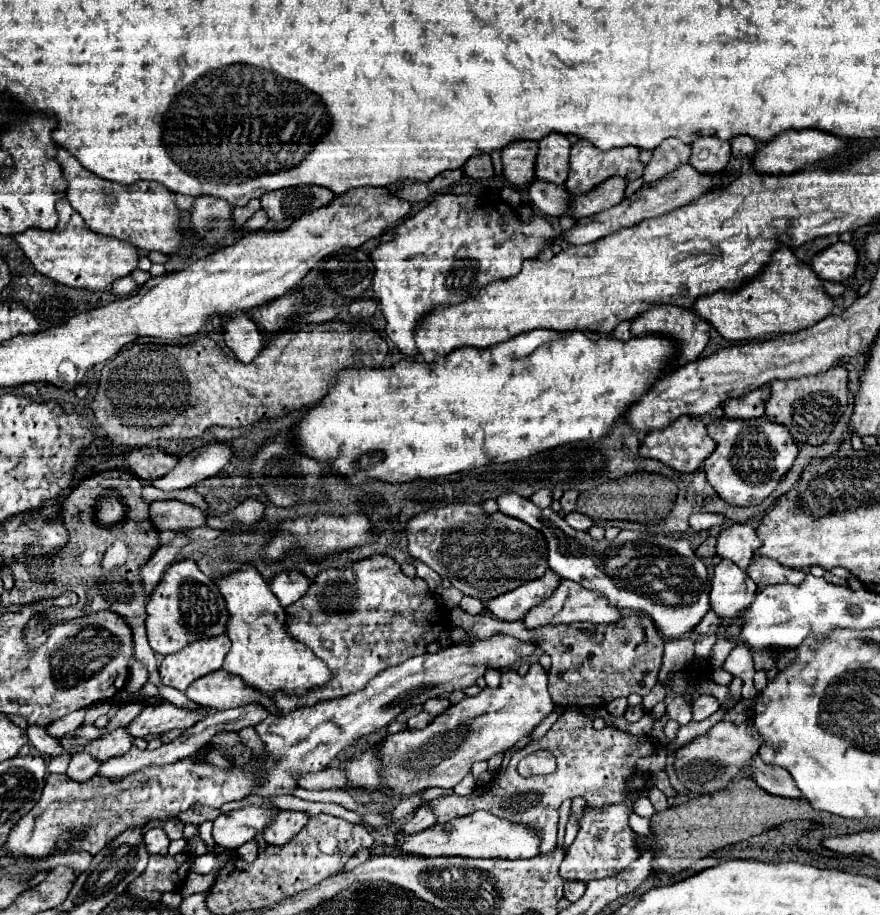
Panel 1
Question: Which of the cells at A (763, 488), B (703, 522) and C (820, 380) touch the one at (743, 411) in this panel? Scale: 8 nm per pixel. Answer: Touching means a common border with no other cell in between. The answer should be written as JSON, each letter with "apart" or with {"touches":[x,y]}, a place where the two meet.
{"A":{"touches":[742,419]},"B":"apart","C":{"touches":[767,400]}}

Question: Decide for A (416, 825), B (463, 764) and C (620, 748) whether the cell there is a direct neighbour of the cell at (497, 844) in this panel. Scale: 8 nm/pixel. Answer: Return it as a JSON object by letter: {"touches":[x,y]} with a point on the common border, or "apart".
{"A":{"touches":[417,831]},"B":"apart","C":{"touches":[493,815]}}

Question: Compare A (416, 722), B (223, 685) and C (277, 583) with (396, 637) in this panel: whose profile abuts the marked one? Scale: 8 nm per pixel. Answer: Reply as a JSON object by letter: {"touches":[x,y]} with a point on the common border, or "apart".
{"A":"apart","B":{"touches":[273,703]},"C":{"touches":[300,597]}}

